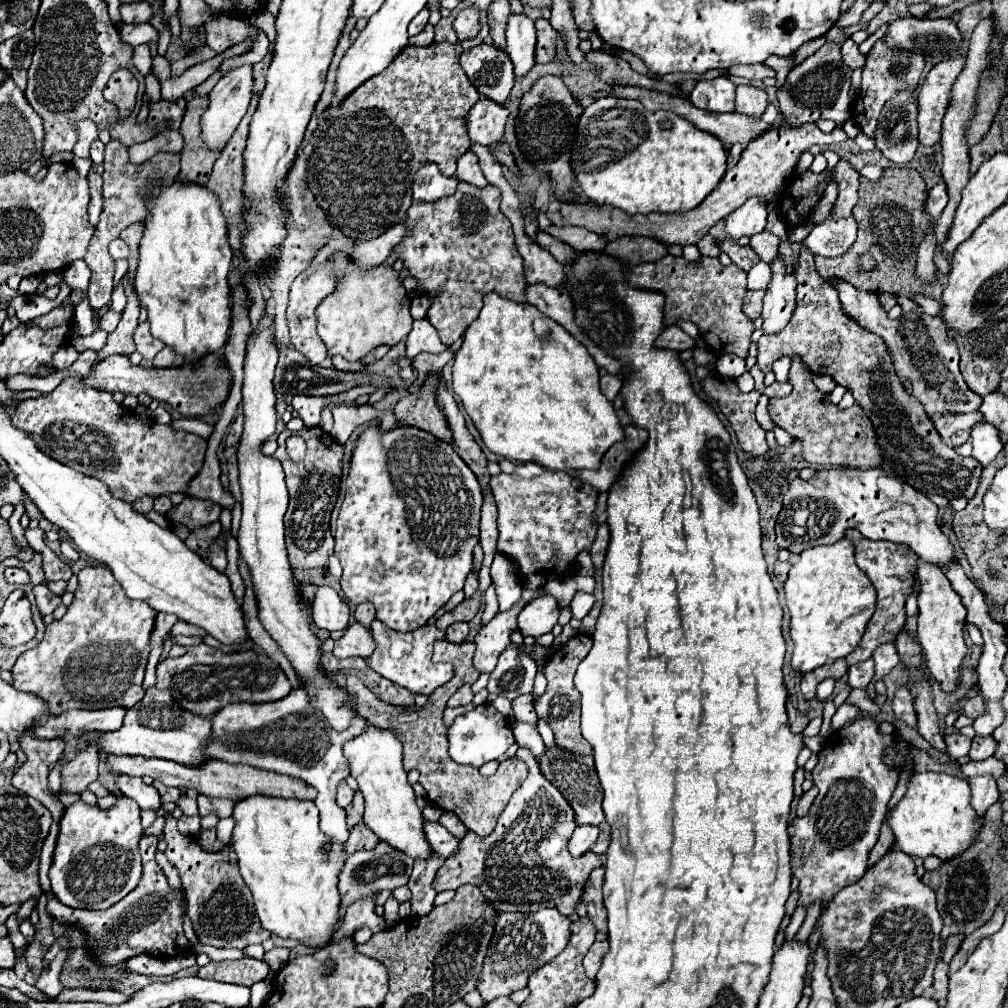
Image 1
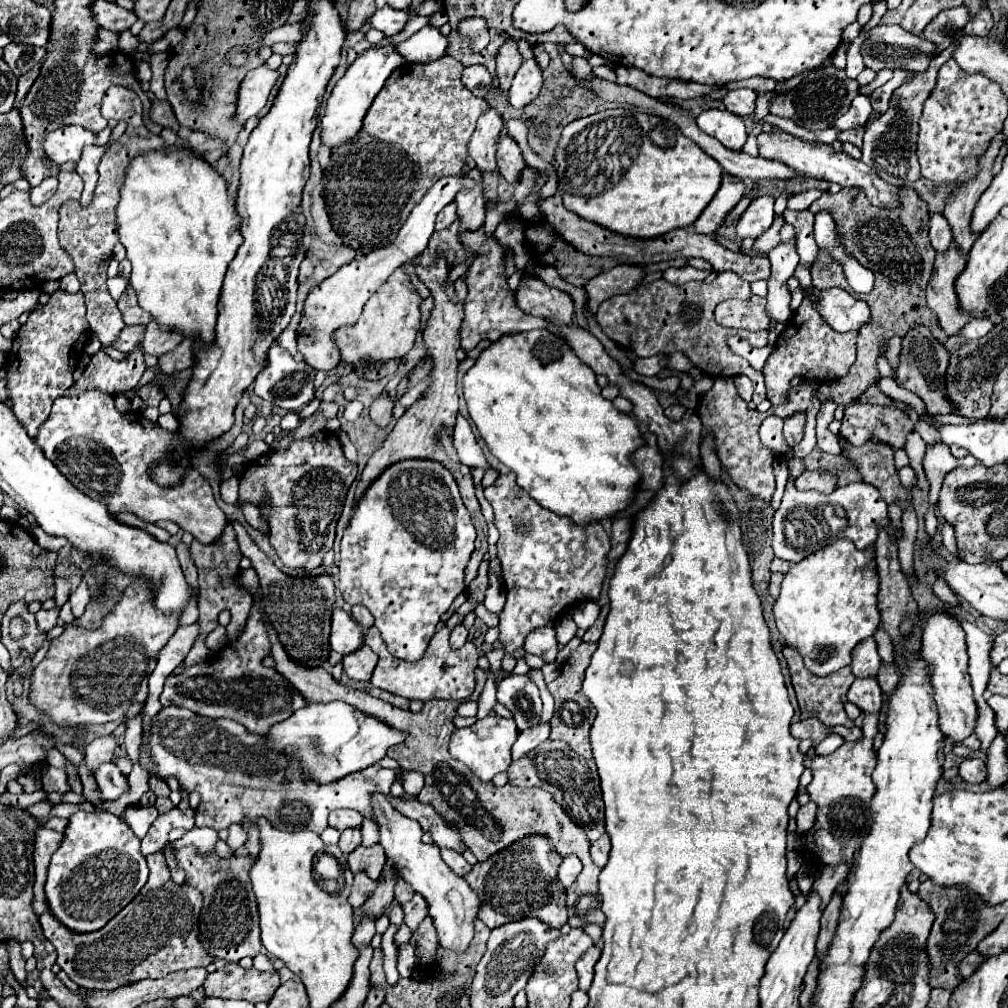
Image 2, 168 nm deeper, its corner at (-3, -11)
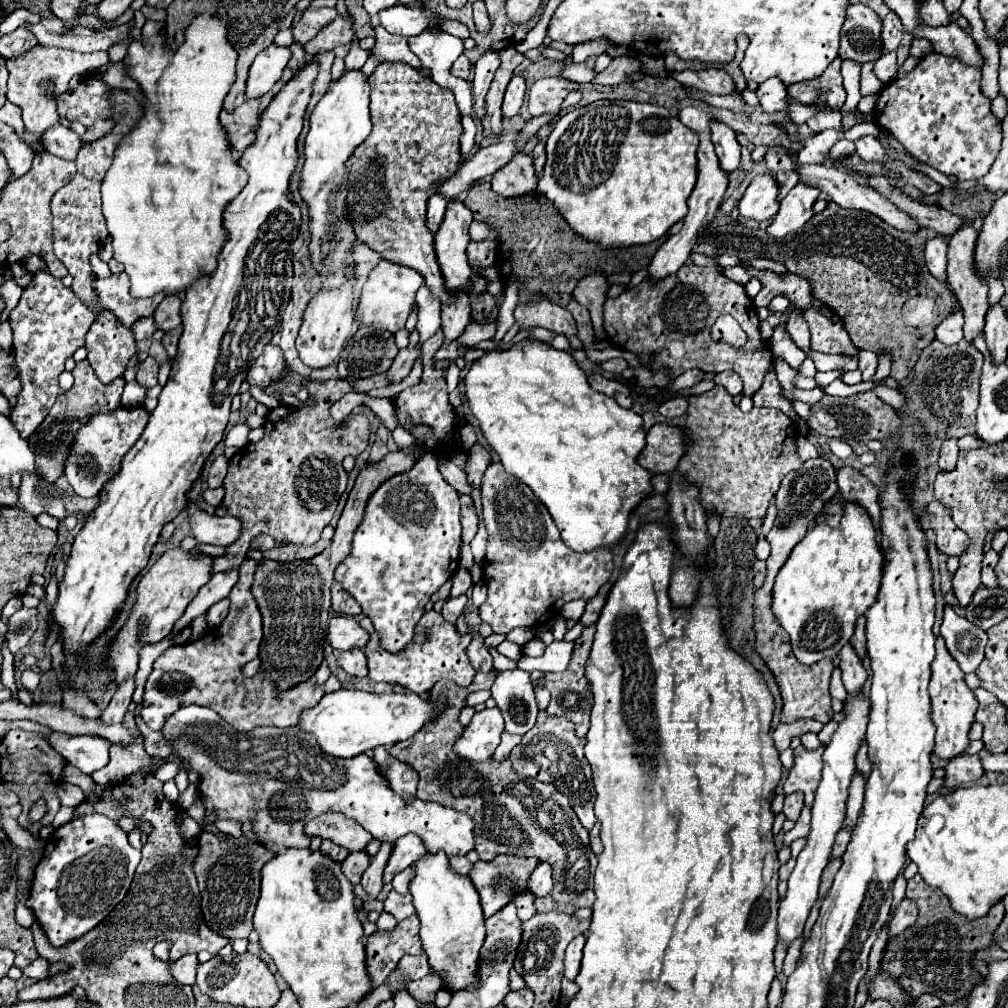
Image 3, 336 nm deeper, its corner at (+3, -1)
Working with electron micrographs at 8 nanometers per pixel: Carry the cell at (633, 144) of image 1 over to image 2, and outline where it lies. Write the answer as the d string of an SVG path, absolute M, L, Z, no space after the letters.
M630 109L600 111L600 113L594 113L590 117L582 117L582 119L576 119L572 123L568 123L562 129L562 139L558 141L558 149L554 153L554 167L556 167L556 175L558 175L558 193L560 193L562 203L564 203L566 209L574 211L578 217L582 217L586 221L598 223L604 229L610 229L610 231L614 231L618 235L624 235L624 237L636 237L636 239L654 239L654 237L660 237L666 231L672 231L676 227L692 225L698 219L698 215L704 211L706 203L710 203L710 199L714 197L714 191L718 191L718 183L720 183L720 177L722 177L720 163L714 161L712 157L708 157L692 139L684 137L682 131L672 121L656 117L656 115L636 113L636 111L630 111Z

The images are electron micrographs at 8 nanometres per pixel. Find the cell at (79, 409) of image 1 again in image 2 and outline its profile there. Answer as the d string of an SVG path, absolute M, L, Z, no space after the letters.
M74 391L74 397L56 399L48 421L40 427L36 443L58 471L78 491L90 499L102 501L110 513L130 511L148 523L168 519L204 545L220 539L226 527L226 517L216 505L210 483L188 463L180 451L180 463L186 467L186 477L176 487L160 487L150 479L150 467L166 455L172 435L158 423L148 421L138 411L118 413L114 399L102 391Z

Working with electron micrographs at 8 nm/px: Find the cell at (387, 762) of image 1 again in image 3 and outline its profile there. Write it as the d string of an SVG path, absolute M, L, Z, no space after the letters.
M426 853L426 857L420 857L412 867L414 879L410 881L410 893L420 919L420 939L430 967L444 971L446 989L466 989L476 981L478 951L486 935L480 897L468 877L450 869L446 853Z

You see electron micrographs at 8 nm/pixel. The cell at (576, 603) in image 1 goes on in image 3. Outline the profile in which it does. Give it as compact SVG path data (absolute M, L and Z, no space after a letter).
M578 599L578 601L572 601L572 603L564 605L560 613L562 613L566 619L578 621L578 619L582 617L582 613L584 613L584 607L586 607L586 601L584 601L584 599Z

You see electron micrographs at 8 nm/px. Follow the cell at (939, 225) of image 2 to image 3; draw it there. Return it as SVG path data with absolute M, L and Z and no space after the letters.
M936 233L926 241L924 247L926 267L940 281L946 281L946 245L946 237L940 237L940 233Z

